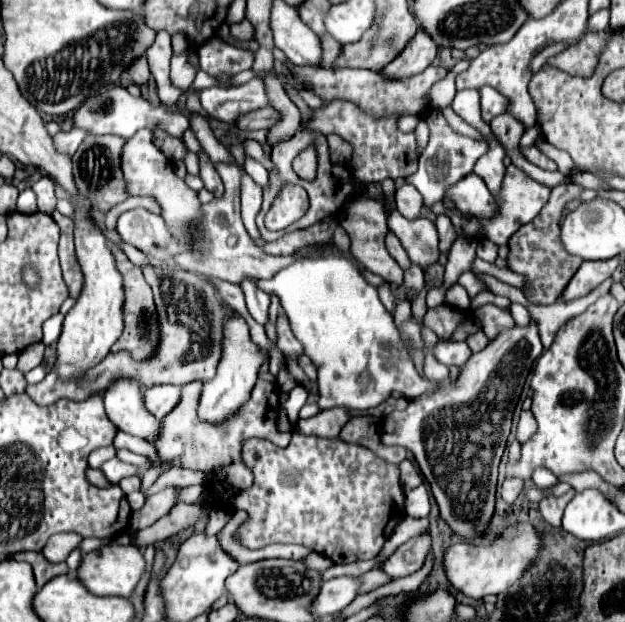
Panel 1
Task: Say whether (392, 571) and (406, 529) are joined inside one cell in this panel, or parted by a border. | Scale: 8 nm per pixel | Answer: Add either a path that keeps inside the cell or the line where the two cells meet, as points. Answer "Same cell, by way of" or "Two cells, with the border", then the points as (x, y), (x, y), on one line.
Two cells, with the border (384, 564), (403, 543), (429, 530)

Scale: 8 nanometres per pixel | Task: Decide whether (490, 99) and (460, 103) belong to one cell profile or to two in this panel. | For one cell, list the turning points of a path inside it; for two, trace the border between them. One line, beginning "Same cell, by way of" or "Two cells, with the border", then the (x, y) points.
Two cells, with the border (480, 89), (480, 110), (482, 122), (490, 124)

